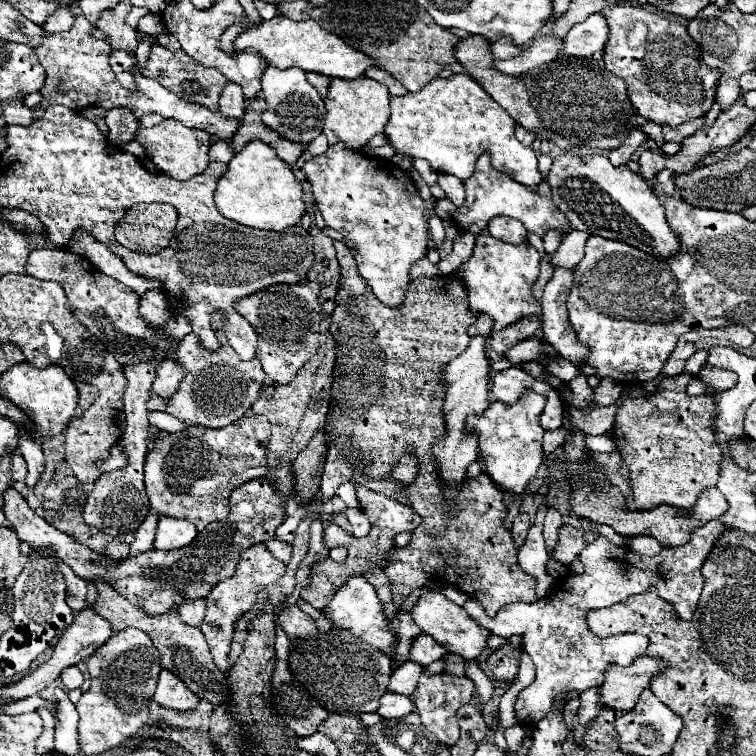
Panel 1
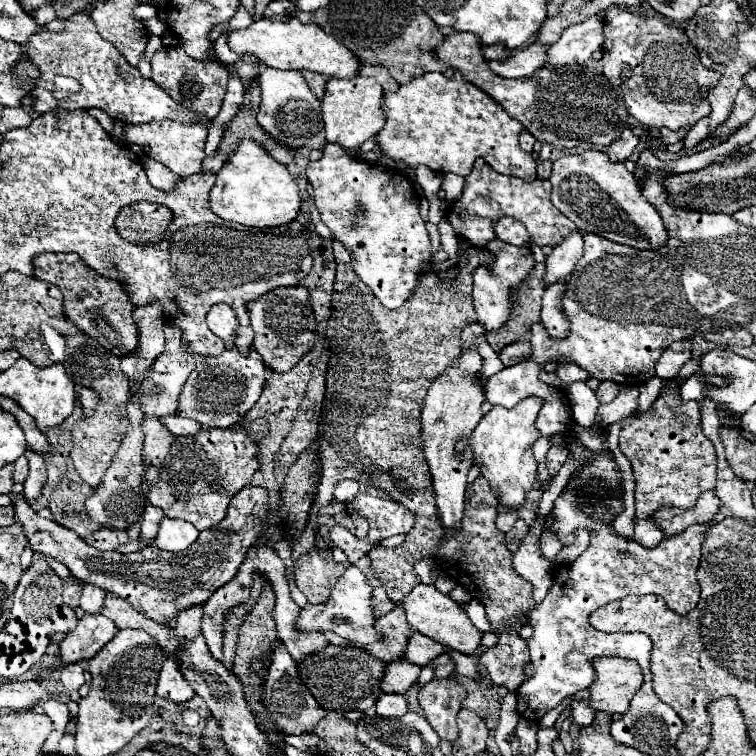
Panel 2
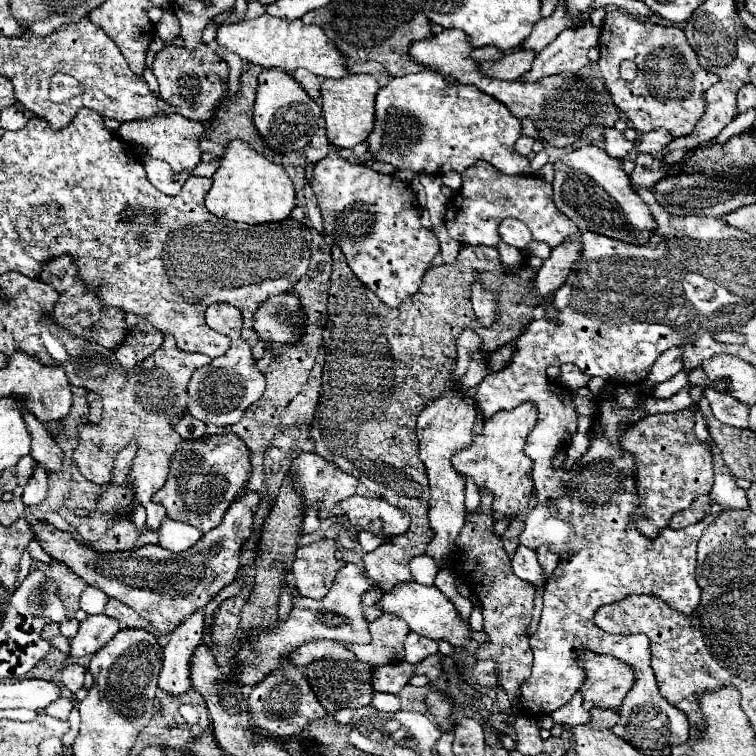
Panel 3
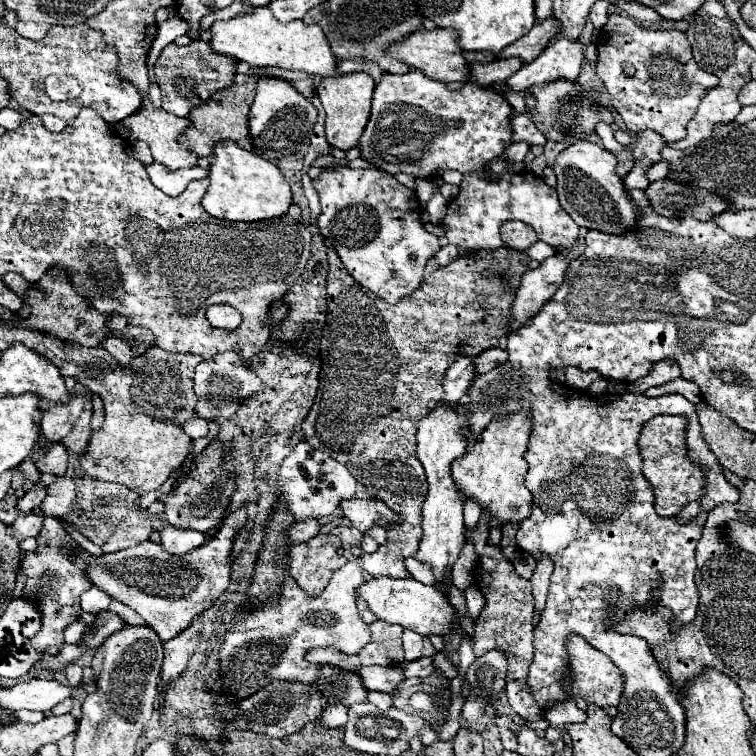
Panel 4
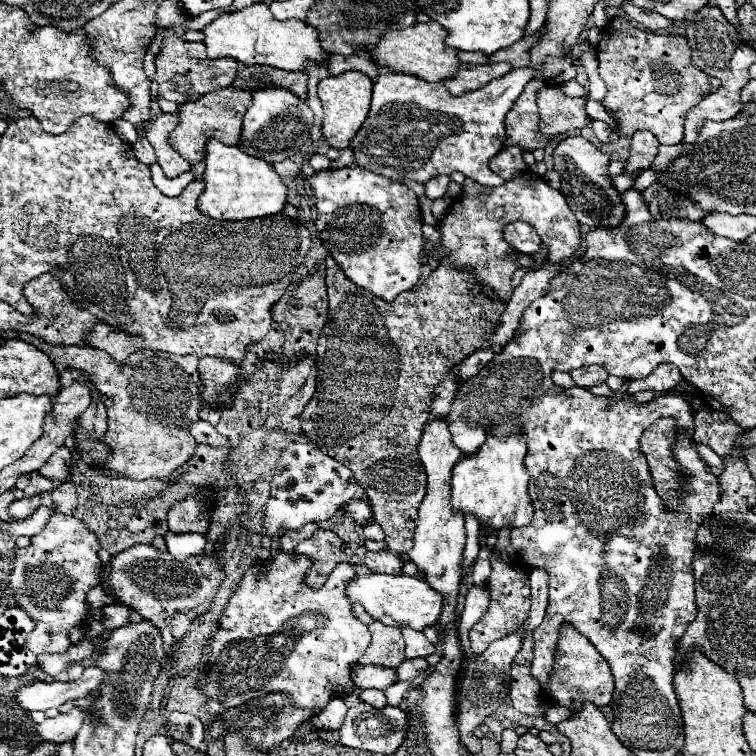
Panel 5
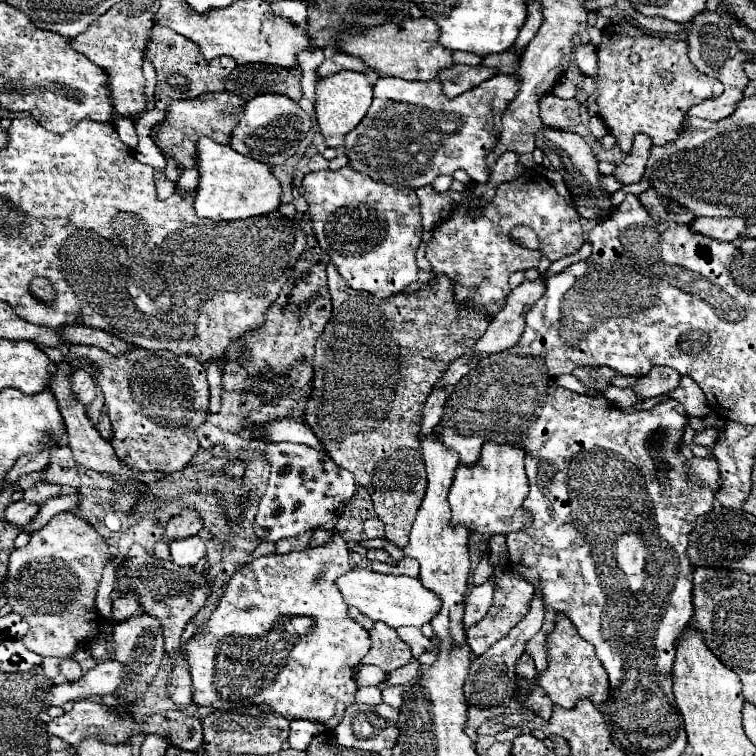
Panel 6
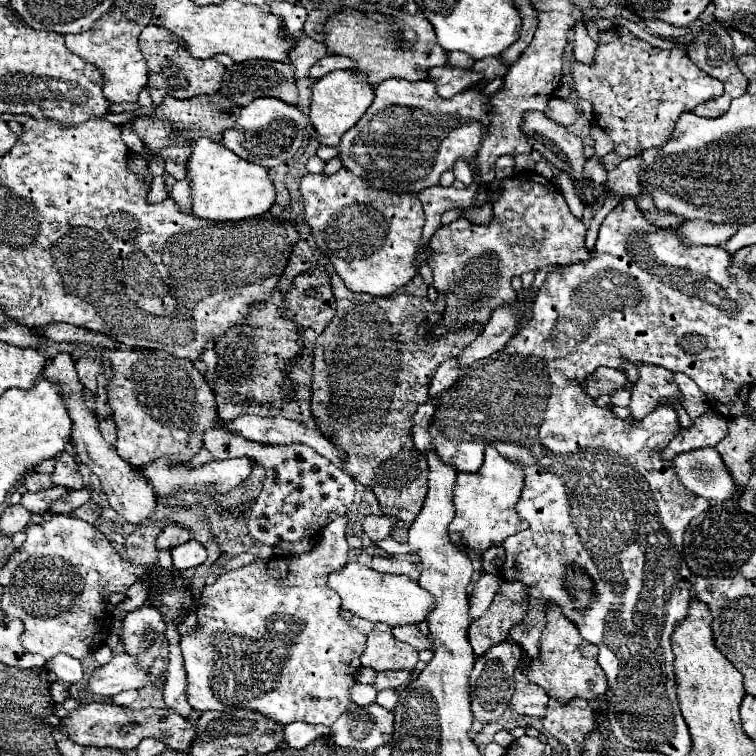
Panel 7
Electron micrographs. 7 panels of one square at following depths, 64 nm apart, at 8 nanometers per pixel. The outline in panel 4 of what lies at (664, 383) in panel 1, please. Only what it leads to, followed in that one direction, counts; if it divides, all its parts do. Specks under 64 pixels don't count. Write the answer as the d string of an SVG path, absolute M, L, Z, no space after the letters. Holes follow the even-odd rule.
M654 416L648 420L638 438L638 448L642 456L644 478L654 490L654 510L660 518L676 516L688 502L700 500L706 490L706 472L700 464L688 458L686 448L686 418L684 416Z

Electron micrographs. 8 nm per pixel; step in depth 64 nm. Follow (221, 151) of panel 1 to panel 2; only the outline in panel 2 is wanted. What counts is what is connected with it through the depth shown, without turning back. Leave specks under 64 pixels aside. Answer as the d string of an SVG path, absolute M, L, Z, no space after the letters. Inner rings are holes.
M212 154L204 158L204 172L218 172L222 168L222 164L228 160L226 154Z

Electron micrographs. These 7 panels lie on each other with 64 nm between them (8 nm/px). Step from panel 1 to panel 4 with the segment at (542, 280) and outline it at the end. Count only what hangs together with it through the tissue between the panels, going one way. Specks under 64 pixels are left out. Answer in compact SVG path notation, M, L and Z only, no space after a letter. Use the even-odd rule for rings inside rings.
M334 248L328 250L328 260L328 318L320 342L320 388L310 414L302 422L302 430L312 448L342 462L352 476L366 486L370 496L384 500L388 508L404 516L404 524L400 524L400 528L388 528L388 540L378 548L378 558L380 578L408 578L404 560L418 552L418 544L422 540L422 504L426 500L426 474L416 458L416 424L420 416L432 408L432 404L442 400L442 380L456 360L462 340L468 346L482 346L482 350L498 347L506 340L512 302L520 286L520 278L528 270L530 258L512 248L472 250L460 254L448 266L440 266L428 274L416 292L394 306L386 304L352 280ZM476 266L486 266L486 270L476 272Z

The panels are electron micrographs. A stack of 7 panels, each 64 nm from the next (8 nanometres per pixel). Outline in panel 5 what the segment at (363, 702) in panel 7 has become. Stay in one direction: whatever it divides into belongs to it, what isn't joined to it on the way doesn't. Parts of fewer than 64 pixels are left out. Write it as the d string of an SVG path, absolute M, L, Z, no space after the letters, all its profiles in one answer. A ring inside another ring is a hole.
M362 690L358 698L360 698L362 702L366 702L366 704L372 704L374 708L384 708L384 706L388 706L386 696L384 696L382 690Z

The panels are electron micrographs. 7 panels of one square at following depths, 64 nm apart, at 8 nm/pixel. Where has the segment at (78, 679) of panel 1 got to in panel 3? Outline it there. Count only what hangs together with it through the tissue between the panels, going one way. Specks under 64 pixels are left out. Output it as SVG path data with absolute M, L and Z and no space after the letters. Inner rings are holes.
M68 664L68 666L64 666L64 670L62 670L62 684L64 684L72 694L76 694L76 692L84 686L84 668L78 666L78 664Z

